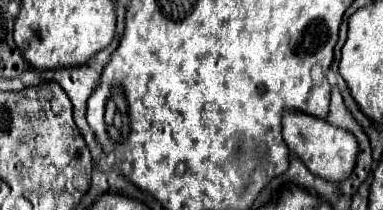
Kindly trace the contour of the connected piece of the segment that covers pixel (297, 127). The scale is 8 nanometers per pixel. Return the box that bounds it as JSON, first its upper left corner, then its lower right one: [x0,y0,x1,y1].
[283,112,359,182]

